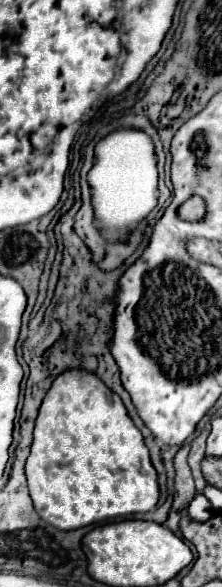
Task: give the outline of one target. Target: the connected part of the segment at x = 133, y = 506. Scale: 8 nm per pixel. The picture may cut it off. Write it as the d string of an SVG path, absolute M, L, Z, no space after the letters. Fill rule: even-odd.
M68 370L52 382L36 418L34 442L26 460L26 478L38 516L64 532L104 520L146 514L156 510L160 500L158 474L140 430L130 420L122 400L94 378L94 374L84 370Z

